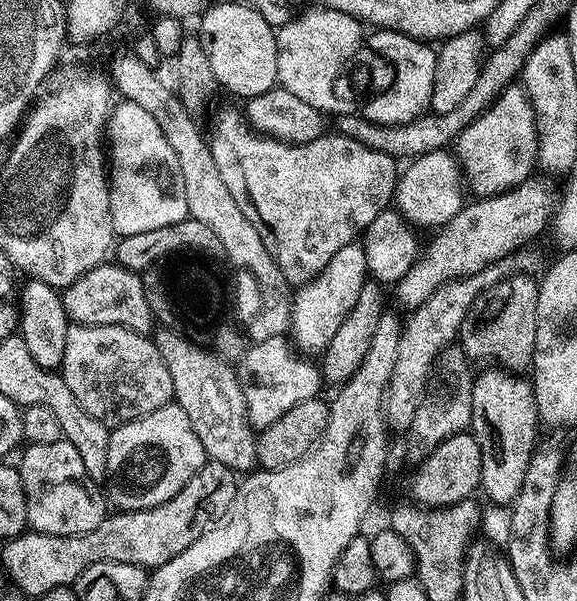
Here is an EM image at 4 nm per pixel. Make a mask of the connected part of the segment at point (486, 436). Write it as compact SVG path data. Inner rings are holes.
M485 374L479 382L473 382L473 407L471 408L471 433L481 449L480 489L490 498L494 507L508 507L523 488L523 476L527 476L527 464L538 445L537 405L533 388L524 377L509 374Z

